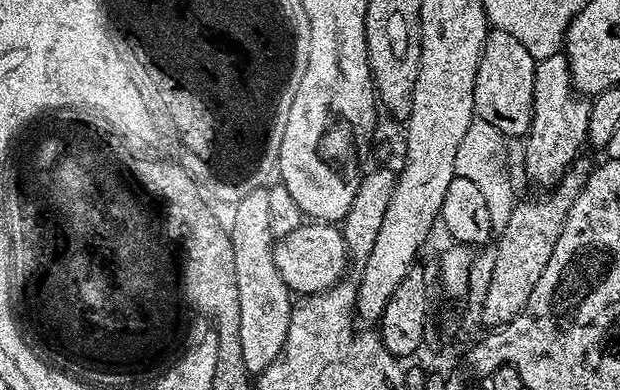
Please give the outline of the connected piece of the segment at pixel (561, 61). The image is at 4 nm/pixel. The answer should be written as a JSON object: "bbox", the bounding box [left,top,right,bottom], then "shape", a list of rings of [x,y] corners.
{"bbox":[521,51,590,187],"shape":[[[560,51],[549,55],[549,59],[535,62],[531,126],[521,141],[523,169],[533,184],[554,187],[575,164],[580,156],[579,148],[587,145],[590,110],[590,100],[576,93],[575,86],[571,84],[566,52]]]}

